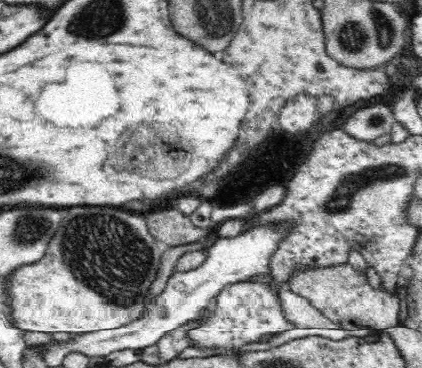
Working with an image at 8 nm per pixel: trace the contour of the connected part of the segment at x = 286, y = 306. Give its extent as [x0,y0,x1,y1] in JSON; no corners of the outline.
[280,283,342,329]

